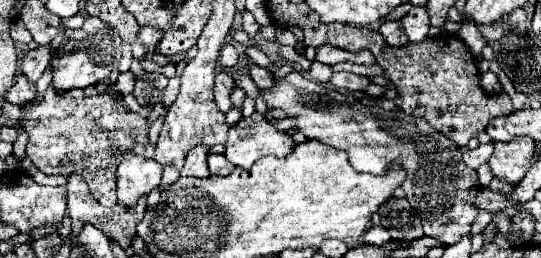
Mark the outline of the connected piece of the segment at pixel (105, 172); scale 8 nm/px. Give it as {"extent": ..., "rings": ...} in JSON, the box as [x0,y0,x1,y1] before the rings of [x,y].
{"extent":[20,84,154,206],"rings":[[[50,84],[42,100],[22,108],[20,128],[28,134],[26,156],[40,172],[64,176],[80,174],[102,206],[116,204],[116,166],[118,156],[122,156],[126,148],[154,158],[154,144],[148,138],[148,120],[130,112],[122,96],[106,84],[66,92],[56,92]]]}

